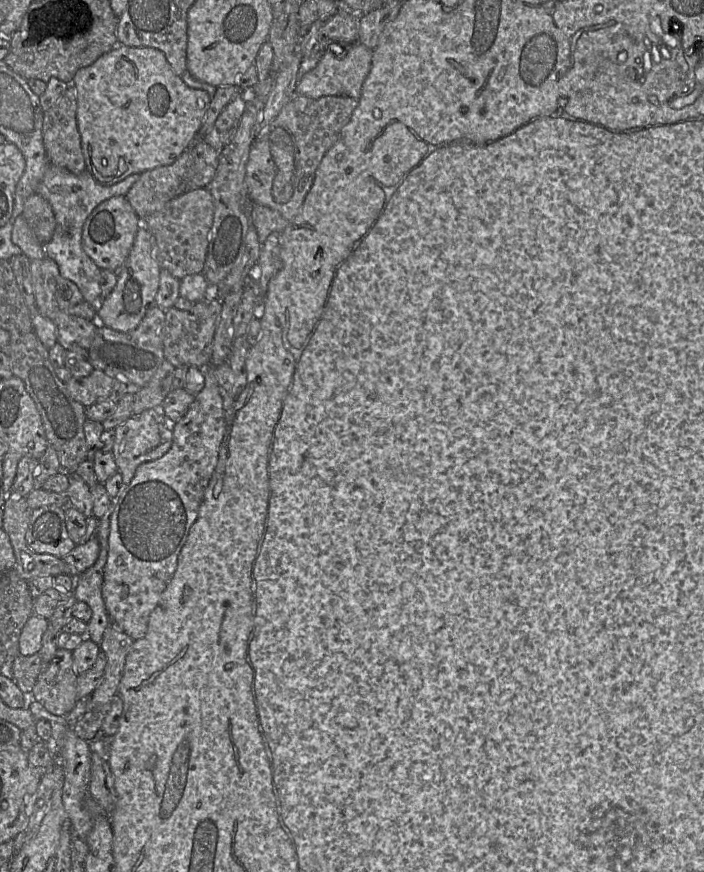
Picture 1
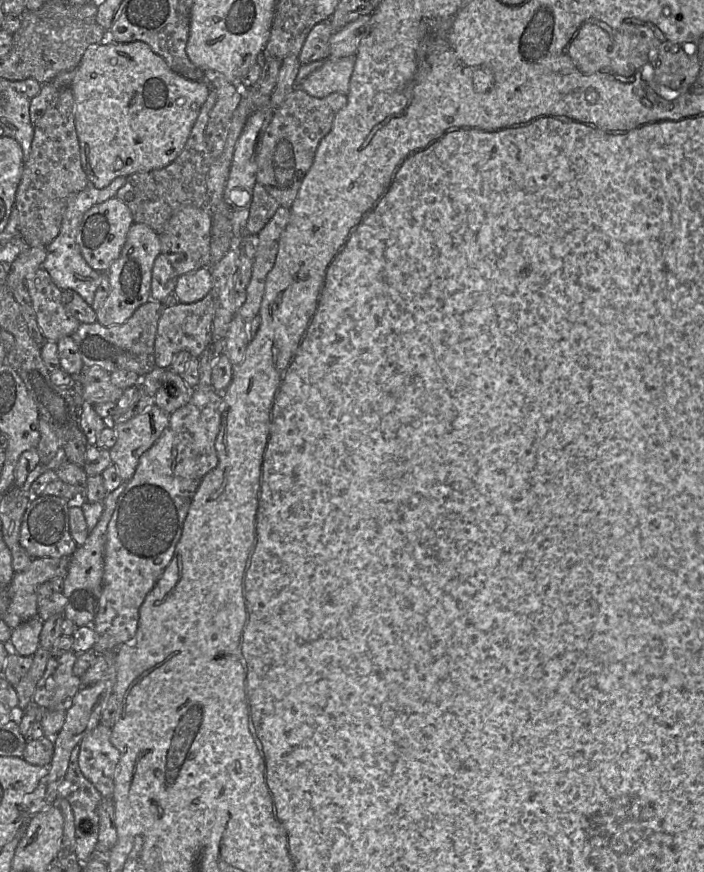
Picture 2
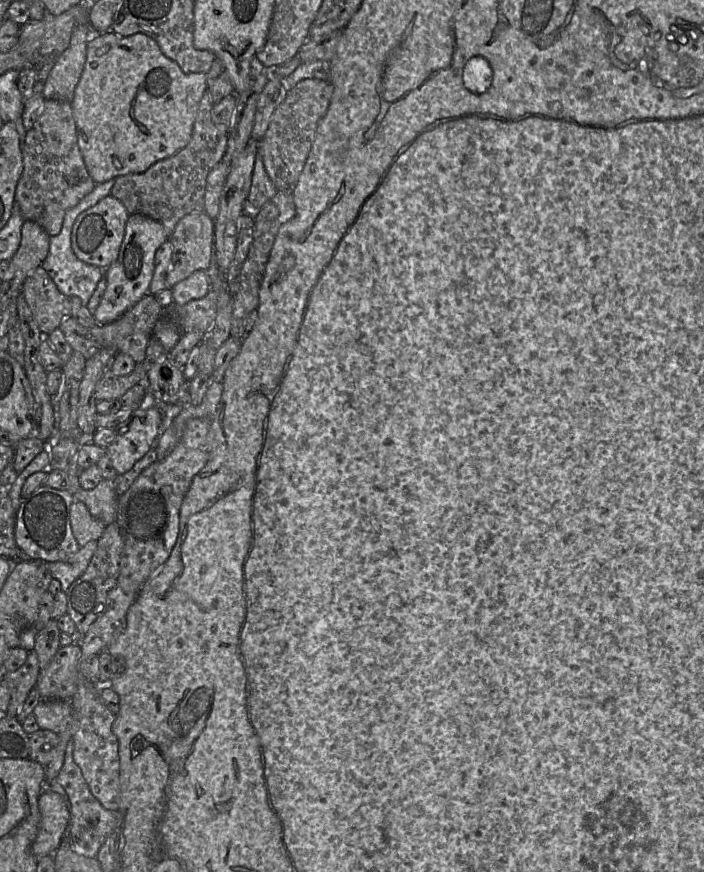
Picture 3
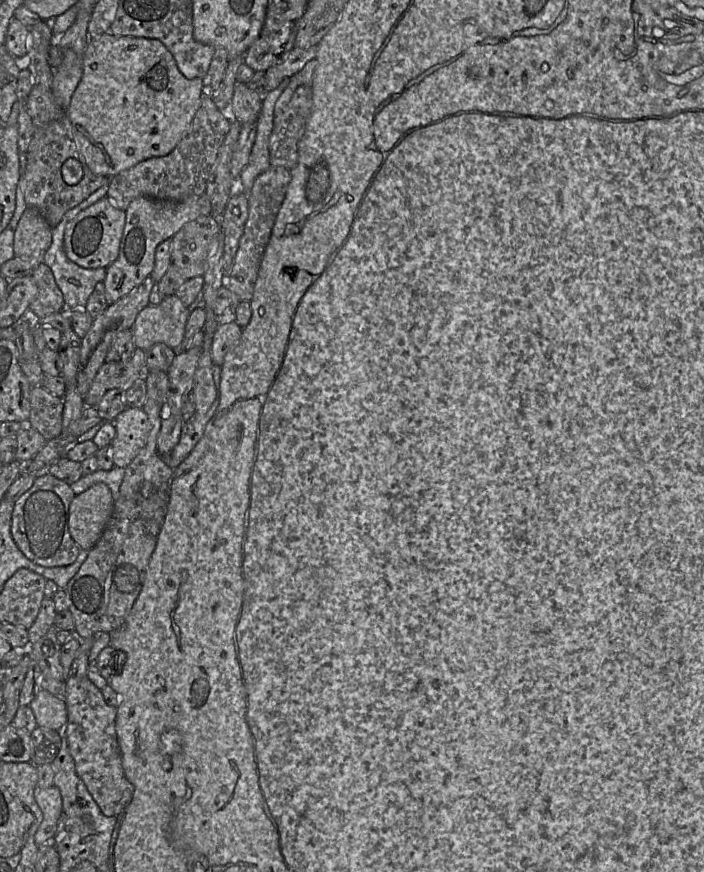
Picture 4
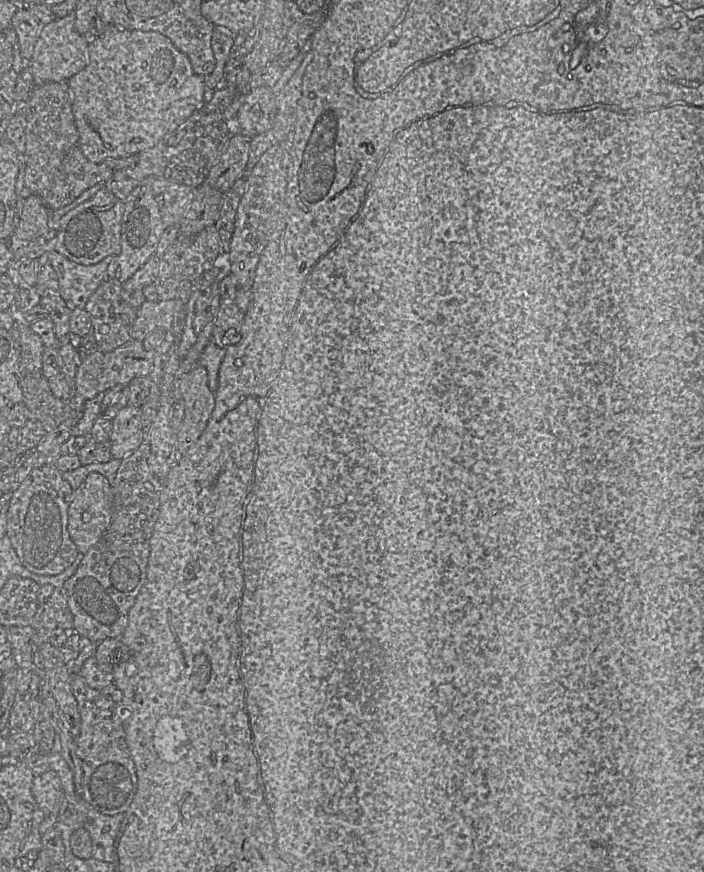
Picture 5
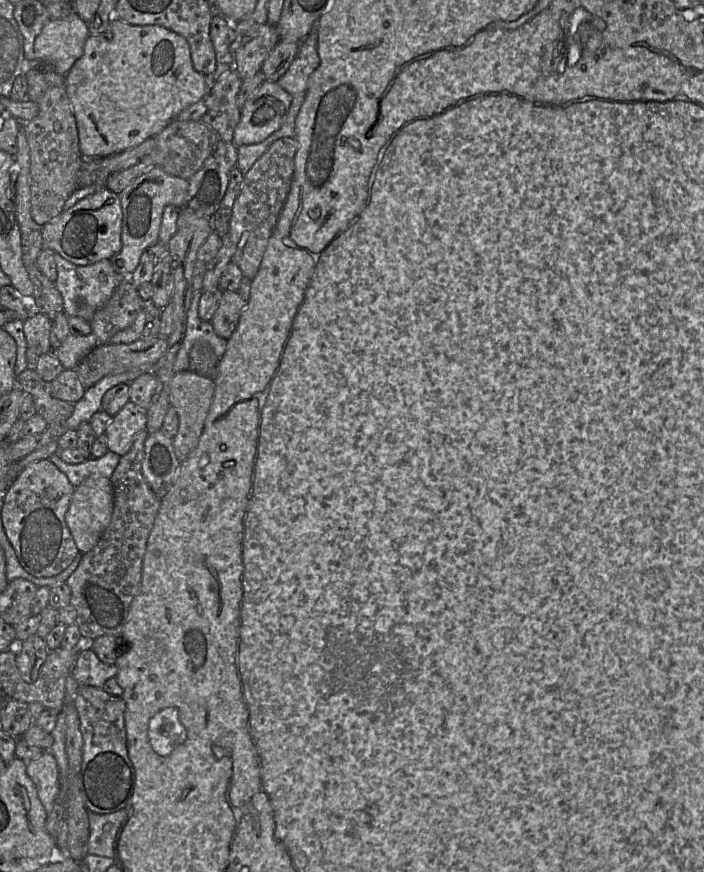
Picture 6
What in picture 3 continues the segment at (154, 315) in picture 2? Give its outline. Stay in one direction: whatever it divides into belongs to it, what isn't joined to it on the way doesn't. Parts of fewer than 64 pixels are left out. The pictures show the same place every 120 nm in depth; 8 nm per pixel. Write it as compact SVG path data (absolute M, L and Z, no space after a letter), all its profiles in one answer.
M147 294L118 320L110 324L95 324L87 328L80 325L72 316L68 316L61 321L59 329L73 350L81 353L86 360L100 350L107 349L127 354L135 363L142 363L146 360L146 350L152 338L155 324L164 316L166 309L159 304L155 296Z

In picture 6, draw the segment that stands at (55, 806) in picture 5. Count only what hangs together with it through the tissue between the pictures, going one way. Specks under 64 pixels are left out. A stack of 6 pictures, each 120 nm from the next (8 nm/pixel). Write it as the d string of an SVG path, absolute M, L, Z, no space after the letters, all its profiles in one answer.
M44 750L38 759L27 762L26 771L35 784L38 797L48 815L59 793L59 769L56 759L49 750Z

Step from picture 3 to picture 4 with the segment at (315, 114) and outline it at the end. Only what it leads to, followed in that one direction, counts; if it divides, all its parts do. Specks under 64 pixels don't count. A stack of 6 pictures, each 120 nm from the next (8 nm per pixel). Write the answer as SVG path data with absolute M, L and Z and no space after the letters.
M299 86L281 114L274 114L269 140L270 163L292 169L298 160L298 144L313 107L312 86Z

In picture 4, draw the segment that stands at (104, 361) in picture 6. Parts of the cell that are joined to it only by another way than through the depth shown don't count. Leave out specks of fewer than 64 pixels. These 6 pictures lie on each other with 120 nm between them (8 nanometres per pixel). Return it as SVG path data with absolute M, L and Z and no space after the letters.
M136 348L127 362L105 362L98 370L88 393L83 397L86 407L96 407L104 394L112 389L126 391L149 374L145 351Z

